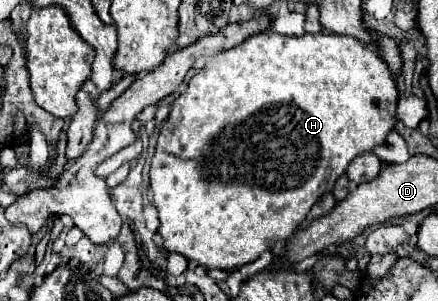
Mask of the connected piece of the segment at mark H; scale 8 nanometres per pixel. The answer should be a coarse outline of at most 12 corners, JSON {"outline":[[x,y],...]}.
{"outline":[[351,36],[217,54],[157,138],[167,252],[285,240],[399,92]]}

